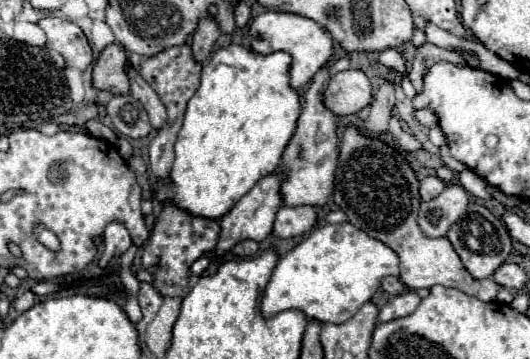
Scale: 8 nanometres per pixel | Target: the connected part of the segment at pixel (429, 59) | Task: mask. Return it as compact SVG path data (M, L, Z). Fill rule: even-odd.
M424 43L422 47L416 47L416 55L414 55L414 63L412 63L412 71L408 73L412 85L416 91L422 89L422 75L424 69L438 63L438 61L450 61L450 63L458 63L458 65L466 65L464 59L458 53L452 51L440 51L440 47L432 45L432 43Z

